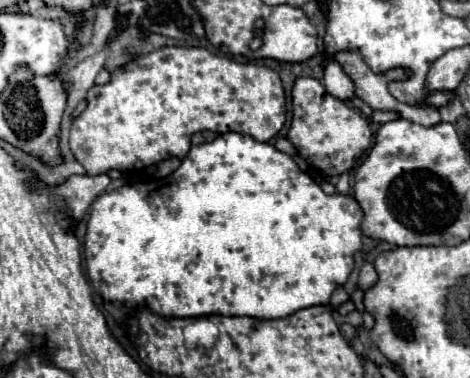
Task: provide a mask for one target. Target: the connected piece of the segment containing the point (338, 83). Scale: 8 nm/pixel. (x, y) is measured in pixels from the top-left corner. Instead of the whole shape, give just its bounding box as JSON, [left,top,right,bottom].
[324,62,354,100]

